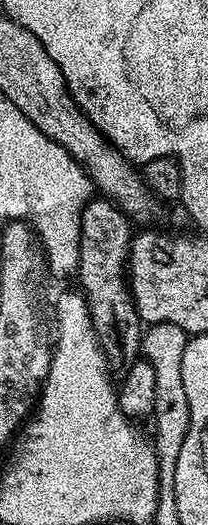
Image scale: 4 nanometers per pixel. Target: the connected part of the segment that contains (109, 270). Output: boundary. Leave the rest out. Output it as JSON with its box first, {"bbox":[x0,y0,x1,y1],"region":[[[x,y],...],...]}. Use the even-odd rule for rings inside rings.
{"bbox":[76,198,143,364],"region":[[[90,198],[79,212],[81,248],[76,278],[81,278],[79,290],[85,296],[93,328],[110,364],[133,361],[141,349],[143,324],[133,307],[130,288],[127,286],[126,263],[131,242],[130,220],[116,203],[104,198]]]}

